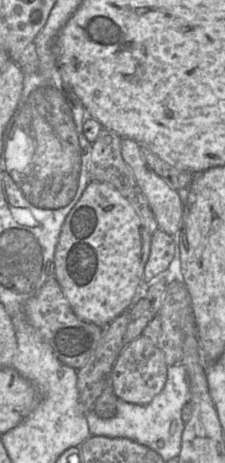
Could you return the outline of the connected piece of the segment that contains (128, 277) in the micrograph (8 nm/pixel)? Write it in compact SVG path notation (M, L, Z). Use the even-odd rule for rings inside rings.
M90 181L67 215L55 249L55 278L75 315L105 328L133 304L150 254L151 235L130 202L112 185Z

